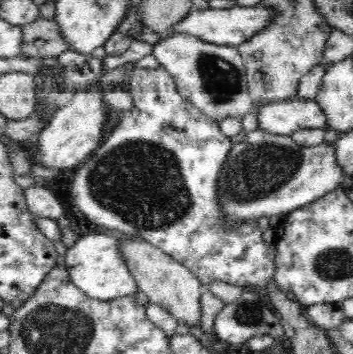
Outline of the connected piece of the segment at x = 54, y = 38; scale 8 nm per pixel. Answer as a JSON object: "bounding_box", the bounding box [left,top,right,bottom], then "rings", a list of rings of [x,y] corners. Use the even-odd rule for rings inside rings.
{"bounding_box":[20,17,70,58],"rings":[[[39,17],[20,27],[23,33],[21,56],[27,58],[53,57],[70,49],[69,43],[62,37],[59,25],[54,19]]]}

